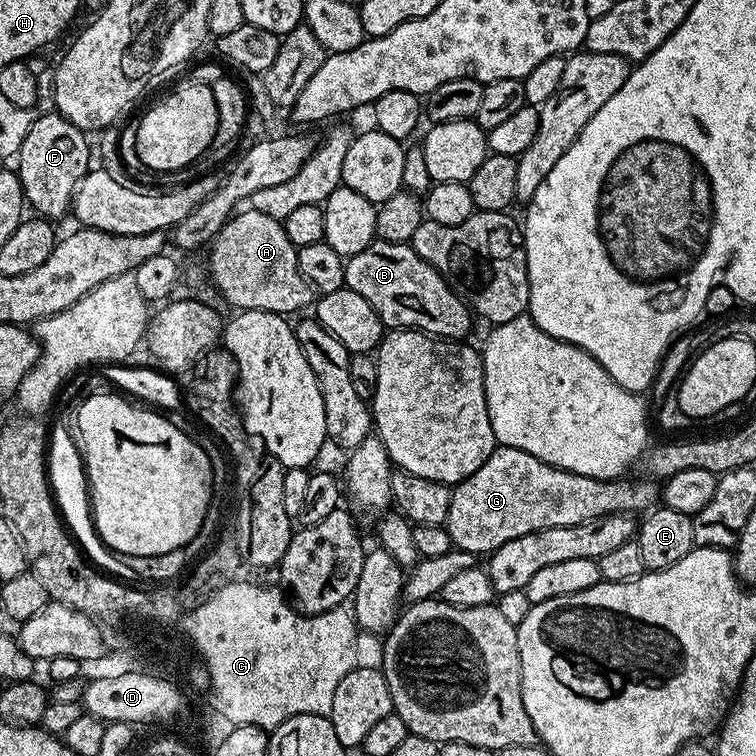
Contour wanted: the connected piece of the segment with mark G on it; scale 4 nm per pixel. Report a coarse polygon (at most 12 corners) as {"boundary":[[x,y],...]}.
{"boundary":[[497,446],[452,488],[462,552],[649,511],[648,478],[599,480]]}

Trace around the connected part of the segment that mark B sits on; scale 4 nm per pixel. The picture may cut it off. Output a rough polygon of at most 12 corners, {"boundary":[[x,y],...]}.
{"boundary":[[379,238],[344,287],[388,330],[459,341],[473,313],[434,266]]}

